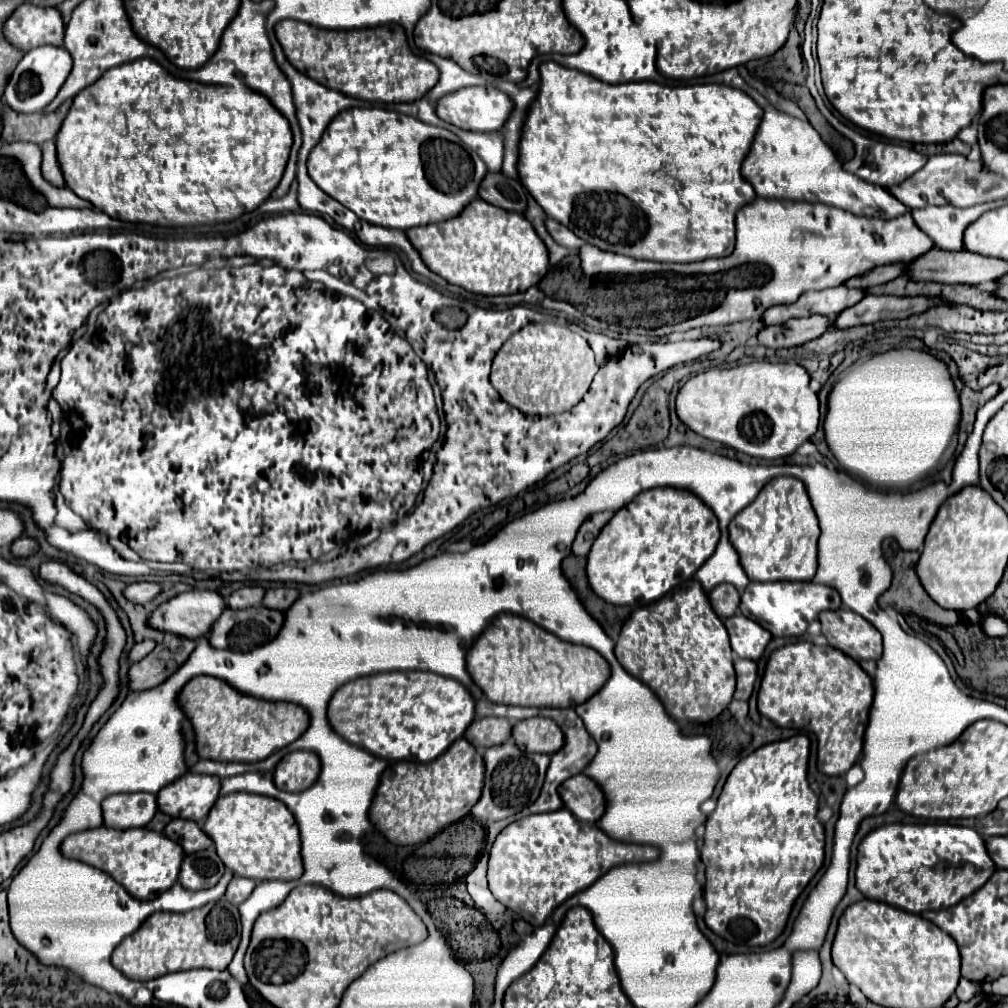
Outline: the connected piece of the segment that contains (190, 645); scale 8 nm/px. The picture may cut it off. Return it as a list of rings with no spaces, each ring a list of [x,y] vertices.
[[[166,636],[162,644],[144,656],[140,662],[132,664],[128,670],[128,690],[150,690],[162,684],[168,676],[172,676],[194,650],[194,640]]]

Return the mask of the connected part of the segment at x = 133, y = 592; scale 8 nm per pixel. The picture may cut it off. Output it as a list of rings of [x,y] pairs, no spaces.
[[[134,582],[130,586],[124,588],[124,598],[130,600],[132,604],[146,604],[150,602],[156,594],[160,592],[160,586],[158,584],[152,584],[152,582]]]

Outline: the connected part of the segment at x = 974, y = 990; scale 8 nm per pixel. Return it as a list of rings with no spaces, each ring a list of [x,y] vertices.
[[[961,976],[958,988],[956,988],[958,1000],[966,1002],[966,1000],[970,1000],[974,994],[978,994],[978,992],[980,992],[980,986],[978,986],[978,984],[972,984],[972,982],[968,982],[966,978]]]

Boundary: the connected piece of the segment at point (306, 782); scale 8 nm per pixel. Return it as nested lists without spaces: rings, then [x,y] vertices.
[[[296,750],[286,754],[276,770],[274,784],[284,792],[302,792],[314,784],[320,774],[320,760],[314,752]]]

